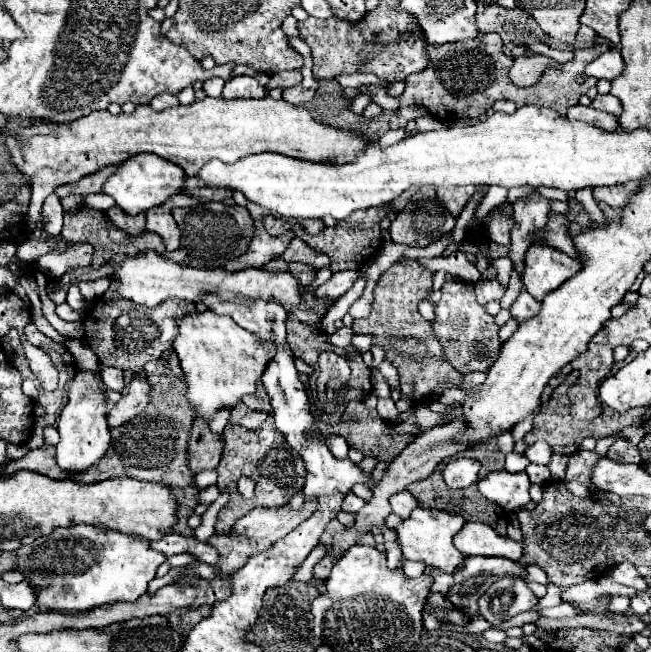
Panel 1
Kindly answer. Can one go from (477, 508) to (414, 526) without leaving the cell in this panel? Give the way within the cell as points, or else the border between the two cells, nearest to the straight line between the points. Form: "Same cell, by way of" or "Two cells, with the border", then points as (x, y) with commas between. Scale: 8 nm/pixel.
Two cells, with the border (419, 507), (428, 510), (443, 510), (454, 514), (460, 514), (460, 516), (464, 517), (465, 522)

